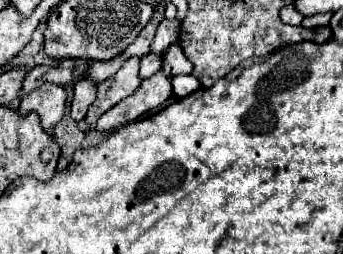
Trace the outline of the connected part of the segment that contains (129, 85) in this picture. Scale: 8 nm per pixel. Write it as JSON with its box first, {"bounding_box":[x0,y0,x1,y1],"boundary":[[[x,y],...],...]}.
{"bounding_box":[85,57,141,125],"boundary":[[[131,57],[123,63],[123,67],[109,79],[97,85],[97,99],[91,103],[85,123],[95,125],[97,117],[117,105],[121,99],[133,95],[141,85],[139,77],[139,57]]]}

